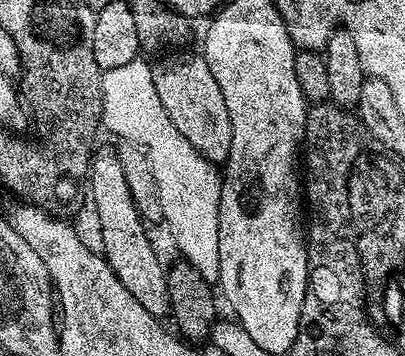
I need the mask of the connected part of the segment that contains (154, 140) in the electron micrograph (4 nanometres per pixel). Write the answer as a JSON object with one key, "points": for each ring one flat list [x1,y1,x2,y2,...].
{"points":[[138,57,126,65,118,65,118,69,110,69,100,76,102,81,102,123,105,128,116,134,117,140,128,139,131,143,137,143,144,148,150,161,150,169,154,169,154,181,158,181,158,197,162,197,162,213,164,223,176,242,176,247,181,251,183,258,202,277,212,281,220,274,220,262,218,261,218,209,220,208,220,184,222,175,214,164,202,155,199,149,195,148,174,127,158,94,154,91,154,81,151,80,151,62,143,63,143,58]]}

